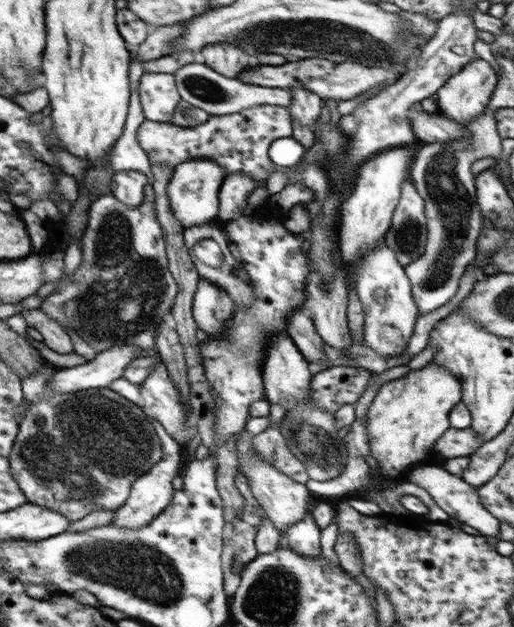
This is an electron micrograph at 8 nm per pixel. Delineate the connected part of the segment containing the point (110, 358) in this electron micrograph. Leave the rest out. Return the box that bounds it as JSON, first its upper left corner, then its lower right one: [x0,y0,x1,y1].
[49,345,147,393]

